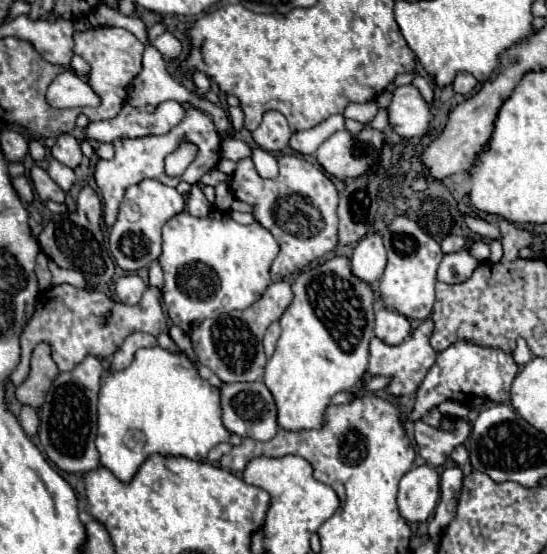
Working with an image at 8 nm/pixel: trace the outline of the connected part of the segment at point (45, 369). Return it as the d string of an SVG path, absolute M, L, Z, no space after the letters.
M42 342L34 348L30 376L22 386L16 388L16 398L22 404L30 404L34 408L40 408L44 404L46 392L56 376L58 376L58 366L50 356L50 346L46 342Z

